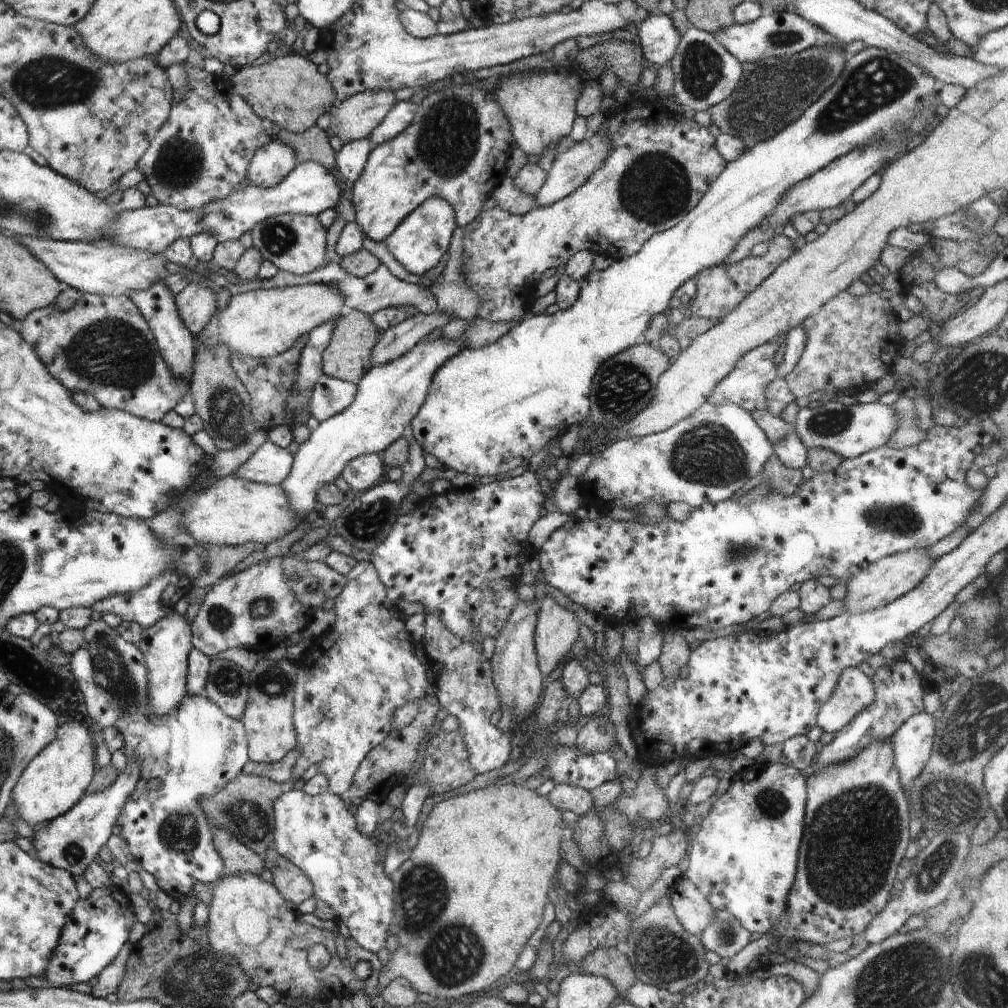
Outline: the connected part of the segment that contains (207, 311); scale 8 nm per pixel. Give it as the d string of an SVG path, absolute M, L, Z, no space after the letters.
M190 282L175 296L178 314L184 326L196 337L219 310L216 306L216 293L208 284Z

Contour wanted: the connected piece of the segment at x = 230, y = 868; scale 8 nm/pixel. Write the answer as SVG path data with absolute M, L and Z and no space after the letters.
M214 830L213 844L223 860L223 876L242 872L260 875L265 868L263 858L244 846L244 843L238 842L238 838L228 834L228 830Z

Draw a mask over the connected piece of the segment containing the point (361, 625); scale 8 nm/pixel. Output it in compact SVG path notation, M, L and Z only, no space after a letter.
M358 561L346 574L346 586L336 596L333 609L336 616L334 624L313 637L305 656L295 662L293 722L300 754L293 766L291 779L295 782L312 764L318 764L318 772L328 778L328 791L341 797L351 788L356 770L368 752L384 742L393 729L395 710L408 702L421 702L429 683L426 678L428 666L423 665L415 654L414 640L405 627L403 614L388 600L386 588L370 561Z

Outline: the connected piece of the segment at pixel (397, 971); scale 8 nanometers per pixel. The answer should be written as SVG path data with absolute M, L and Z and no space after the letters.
M488 782L484 788L459 794L435 804L423 823L418 843L413 848L412 855L391 875L395 894L395 920L392 921L390 934L392 934L392 938L396 938L396 942L399 942L400 950L393 952L388 964L382 967L380 976L378 976L379 994L392 980L400 977L408 981L418 993L428 994L433 998L458 1000L460 996L480 992L483 988L488 988L490 984L494 984L496 980L506 976L516 966L518 954L524 950L526 942L538 930L538 926L542 922L544 908L549 903L549 889L556 883L559 862L562 860L562 854L559 850L560 838L563 828L567 826L562 820L562 813L560 809L552 806L546 796L538 794L536 790L528 788L524 783L498 785Z

